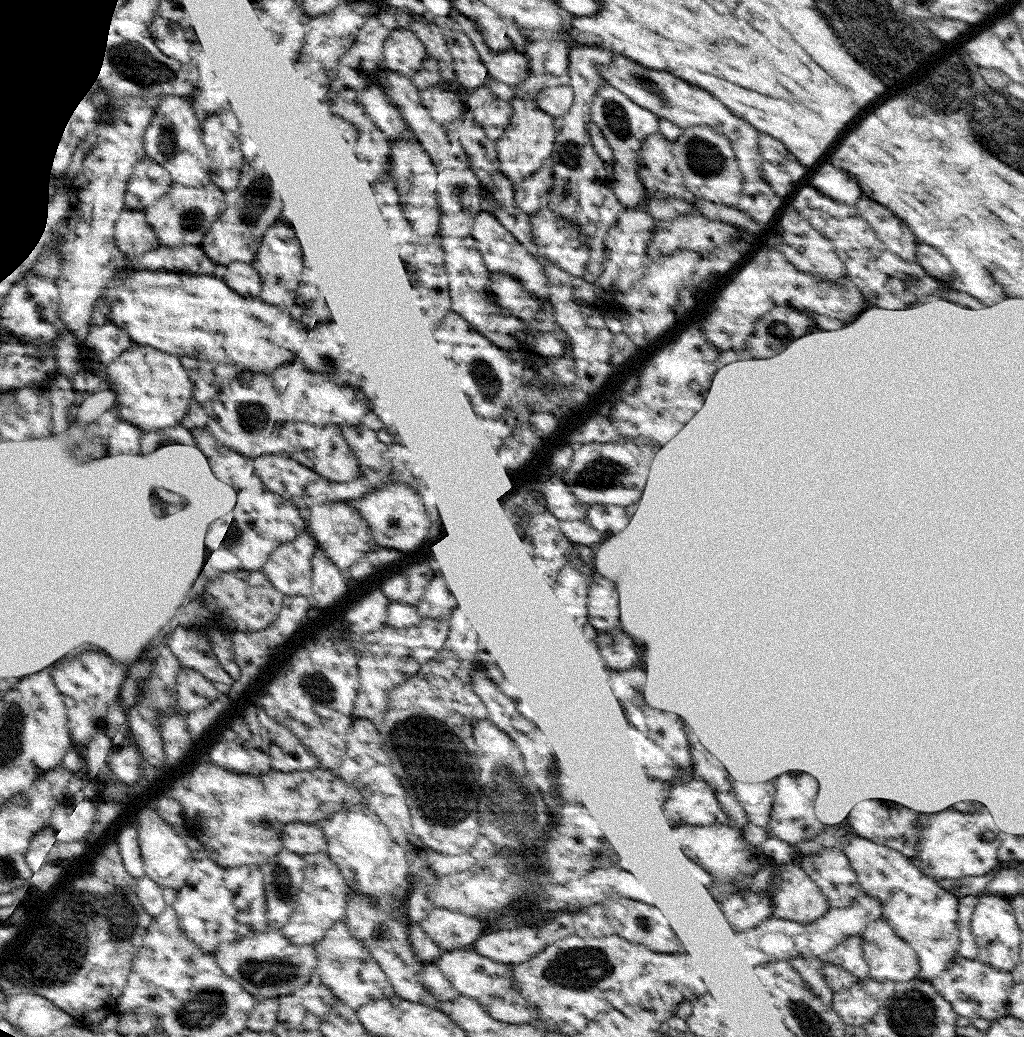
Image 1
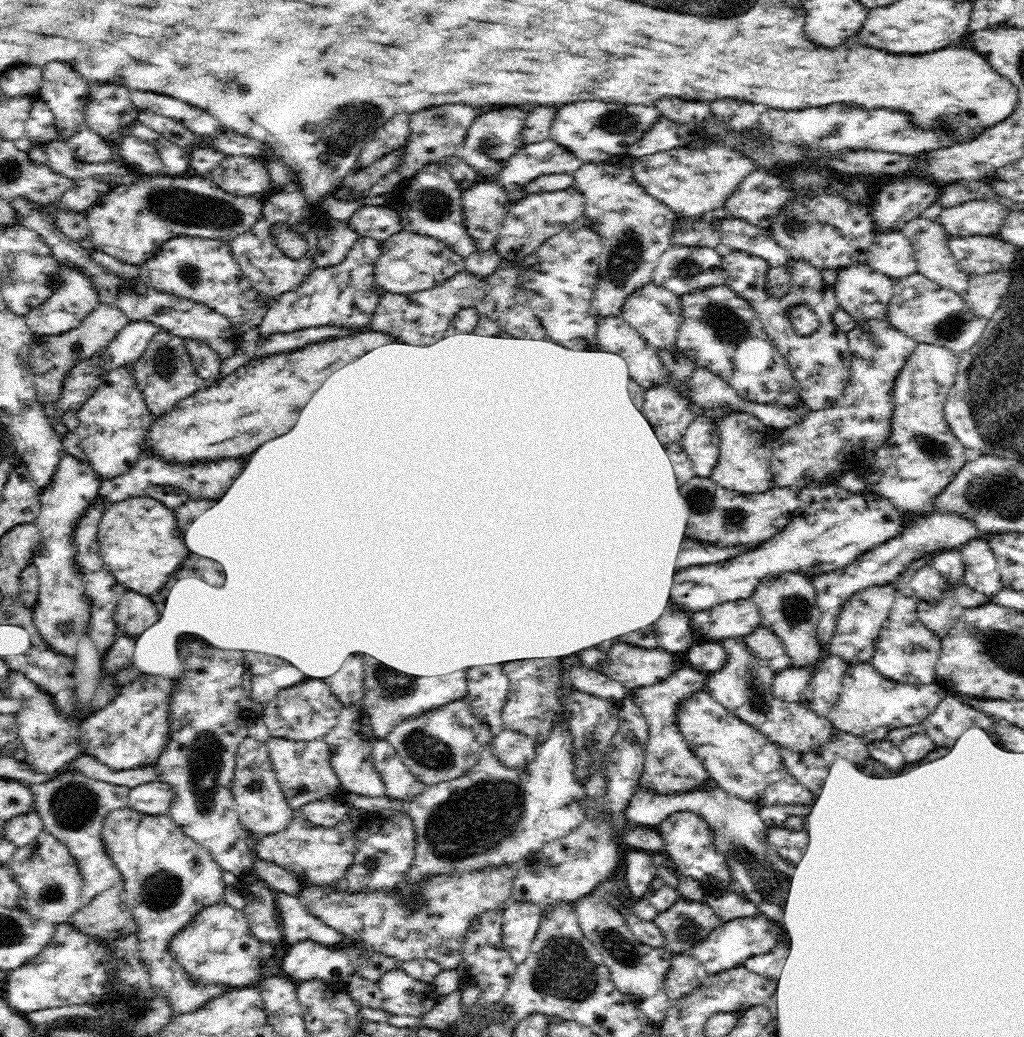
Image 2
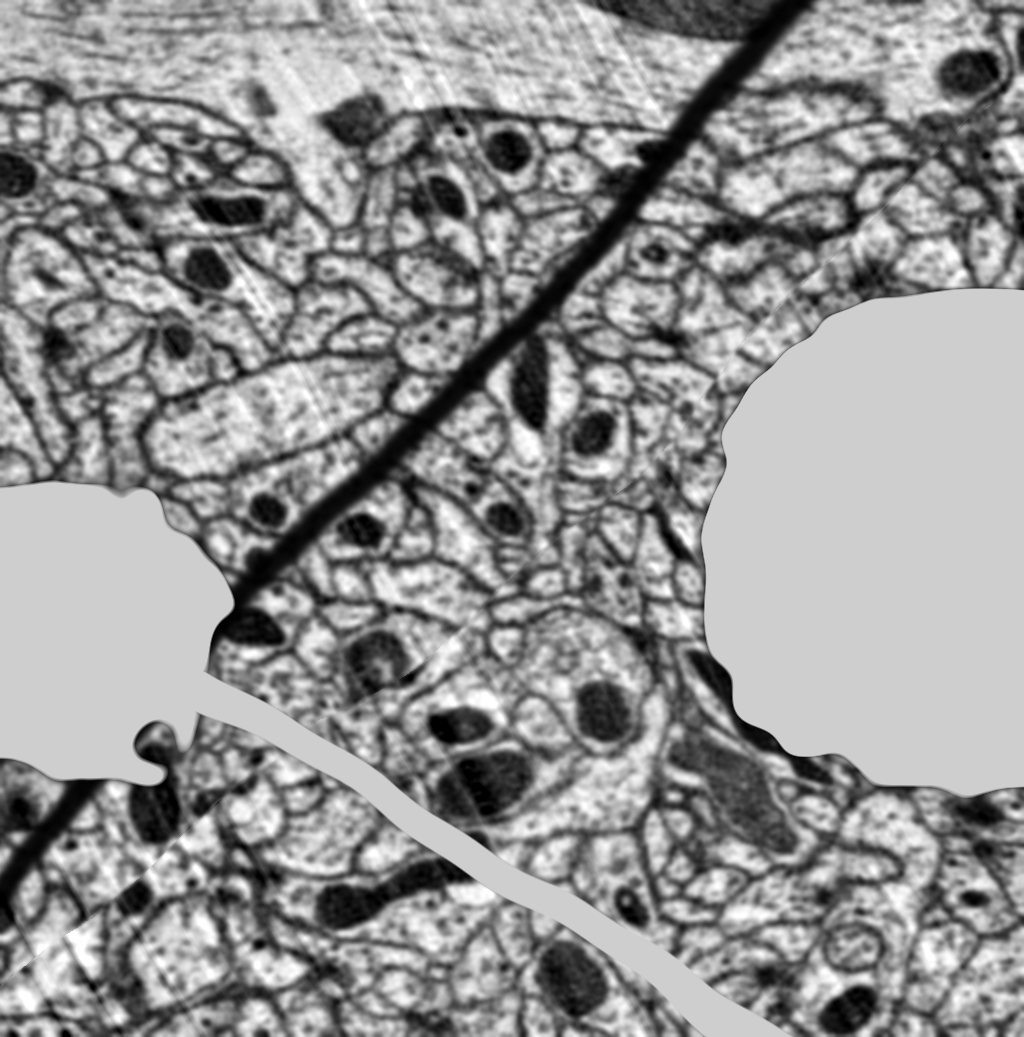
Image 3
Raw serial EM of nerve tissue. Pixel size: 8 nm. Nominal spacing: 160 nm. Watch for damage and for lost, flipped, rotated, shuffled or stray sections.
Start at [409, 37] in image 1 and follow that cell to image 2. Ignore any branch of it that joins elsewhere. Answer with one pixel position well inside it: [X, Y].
[134, 152]

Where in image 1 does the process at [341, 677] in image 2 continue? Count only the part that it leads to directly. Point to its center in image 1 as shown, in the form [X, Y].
[290, 569]

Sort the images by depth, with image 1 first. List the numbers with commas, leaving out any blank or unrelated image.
1, 3, 2

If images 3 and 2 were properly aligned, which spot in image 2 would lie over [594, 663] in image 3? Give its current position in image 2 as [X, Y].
[568, 713]

